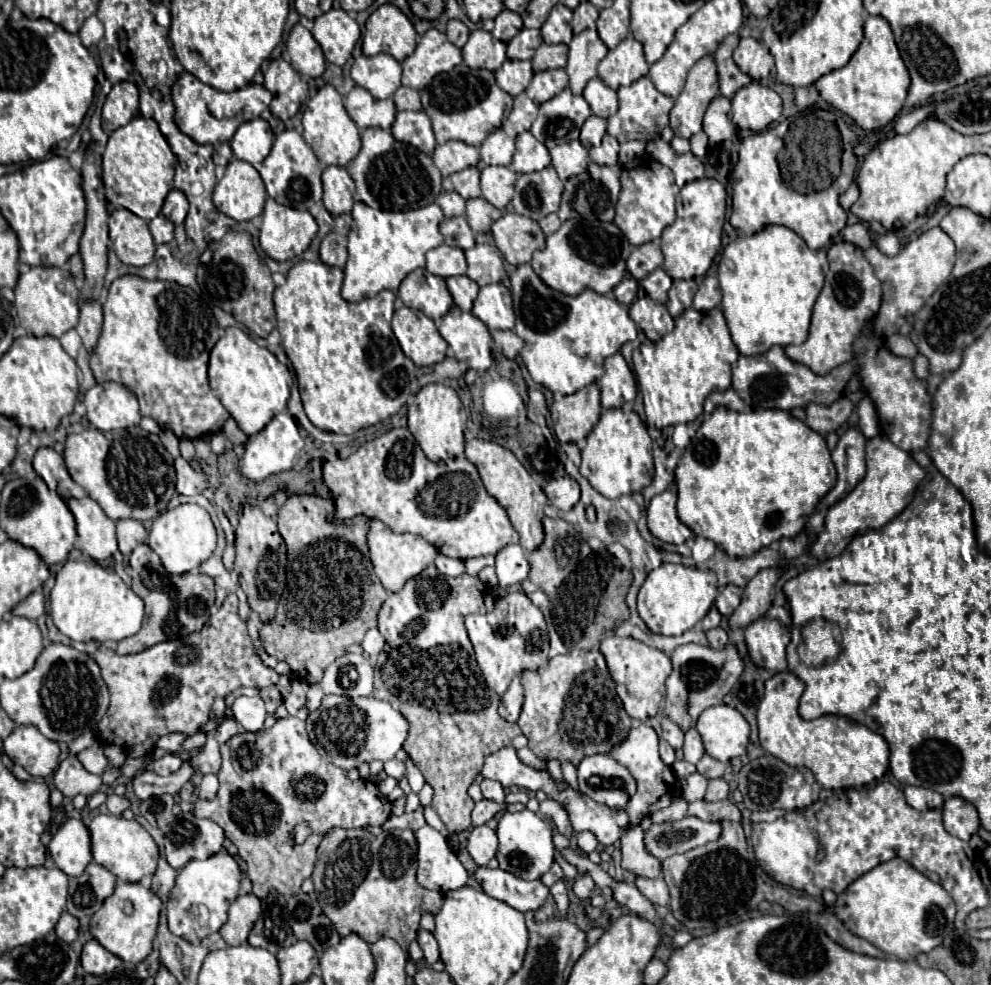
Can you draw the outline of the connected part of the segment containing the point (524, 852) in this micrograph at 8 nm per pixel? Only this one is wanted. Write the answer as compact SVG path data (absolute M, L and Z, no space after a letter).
M528 809L518 813L504 813L496 833L500 841L496 859L504 871L522 879L540 879L552 867L554 853L556 853L556 847L552 843L552 831L550 825L536 813Z

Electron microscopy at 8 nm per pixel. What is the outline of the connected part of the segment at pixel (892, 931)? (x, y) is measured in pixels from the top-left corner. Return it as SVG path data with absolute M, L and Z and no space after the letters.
M890 859L886 863L876 865L872 871L858 877L844 893L838 895L834 905L838 919L858 937L870 941L884 953L896 959L914 959L918 953L928 953L934 947L942 945L944 937L954 929L956 907L952 897L942 889L942 885L930 881L926 875L910 867L904 859Z

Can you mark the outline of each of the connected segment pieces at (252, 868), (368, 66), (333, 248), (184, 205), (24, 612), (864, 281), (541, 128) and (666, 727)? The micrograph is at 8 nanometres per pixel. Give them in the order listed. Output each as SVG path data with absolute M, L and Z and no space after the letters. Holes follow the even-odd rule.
M282 717L260 733L260 763L250 771L228 761L232 755L228 745L222 745L220 753L222 769L218 773L218 795L212 801L198 799L194 815L208 817L224 829L226 837L238 847L240 857L248 863L248 877L254 887L252 893L260 899L272 889L280 891L284 897L300 893L302 881L312 875L316 847L330 829L380 827L392 813L392 803L378 791L376 783L368 779L350 781L346 771L322 761L308 739L304 721L298 717ZM242 813L248 815L244 817L246 823L238 817ZM302 821L310 823L312 835L302 845L290 845L288 835Z
M380 53L374 57L358 57L352 65L350 77L356 85L370 91L376 99L388 99L394 95L394 89L400 87L402 67L388 53Z
M328 233L320 245L320 259L326 265L334 265L334 267L344 267L348 261L348 251L346 251L346 237L338 235L338 233Z
M172 189L164 201L164 207L162 207L162 215L168 217L174 225L180 225L184 223L184 217L188 213L188 201L186 201L186 195L178 189Z
M34 591L14 609L14 615L28 617L28 619L38 619L42 613L44 613L44 593L42 591Z
M848 241L832 243L828 249L828 263L830 269L812 311L812 325L806 343L788 345L784 349L792 361L810 367L818 375L826 375L830 369L852 359L852 345L860 335L864 321L878 313L882 301L880 281L874 275L872 265L862 257L860 247Z
M564 89L554 99L540 105L538 119L534 121L530 133L552 149L558 143L578 139L582 123L592 115L590 105L584 97L576 97L570 89Z
M662 717L662 737L668 741L668 745L676 751L682 749L682 741L684 741L684 733L678 725L674 725L668 717Z

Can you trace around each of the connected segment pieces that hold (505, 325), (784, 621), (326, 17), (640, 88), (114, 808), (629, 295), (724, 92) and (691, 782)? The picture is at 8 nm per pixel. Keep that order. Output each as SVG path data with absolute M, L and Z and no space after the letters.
M502 283L480 287L472 313L480 321L484 321L490 331L514 329L516 317L512 311L512 297L510 297L510 291Z
M770 607L764 617L744 629L744 641L752 663L766 671L786 671L786 647L792 619L784 607Z
M334 7L314 21L312 35L320 43L326 61L342 67L360 39L360 27L344 9Z
M640 77L628 87L618 89L618 99L620 99L620 109L616 115L608 119L608 133L614 135L620 143L628 141L628 137L642 137L642 139L654 139L654 129L656 129L656 139L660 137L660 131L668 125L668 113L674 105L672 97L662 95L650 77Z
M108 795L106 799L106 807L112 815L120 815L122 811L126 811L130 807L130 801L126 797L118 797L118 795Z
M626 277L626 279L622 279L622 281L614 287L612 295L614 295L614 299L616 299L618 303L622 303L622 305L630 305L630 303L634 301L637 291L638 281L632 279L632 277Z
M730 35L720 49L714 53L714 61L716 61L716 69L718 69L718 81L720 81L720 95L722 97L732 97L738 89L742 89L742 85L748 85L752 79L748 75L744 75L734 59L732 59L732 51L738 45L738 35Z
M692 773L688 777L688 785L682 791L684 799L686 801L698 801L698 799L702 799L704 793L706 793L706 785L708 785L708 779L706 777L702 777L700 773Z

